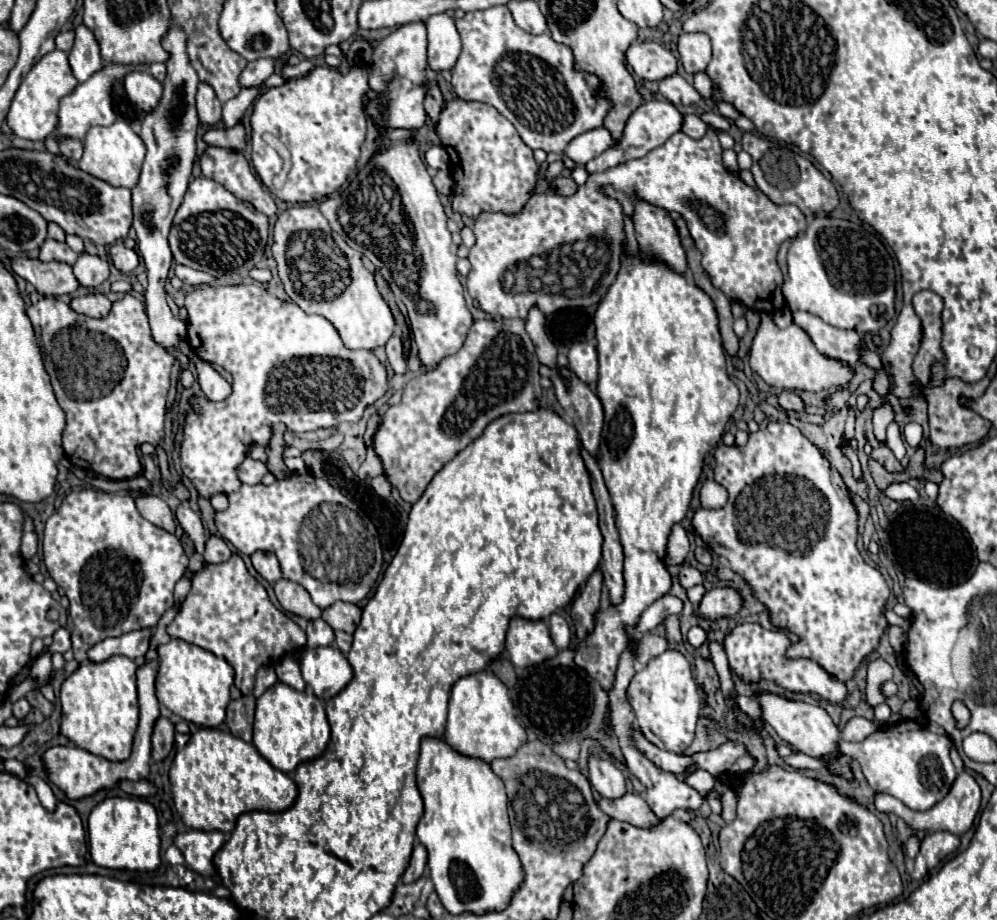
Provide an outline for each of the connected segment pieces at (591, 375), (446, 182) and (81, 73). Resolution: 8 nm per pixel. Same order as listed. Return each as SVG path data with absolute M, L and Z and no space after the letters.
M578 341L571 345L568 364L586 384L598 380L598 352L595 343Z
M438 170L436 176L434 176L434 186L436 186L436 190L438 190L440 194L450 196L450 194L452 194L452 176L450 176L450 172Z
M84 26L76 28L76 42L74 42L72 52L68 54L68 62L70 62L72 74L78 82L86 82L92 74L96 74L104 68L104 60L100 56L98 44L96 44L92 32L88 32L88 28L84 28Z

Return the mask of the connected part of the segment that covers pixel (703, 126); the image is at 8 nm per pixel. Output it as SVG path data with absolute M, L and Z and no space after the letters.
M684 114L684 124L682 124L682 132L684 134L688 134L690 138L700 138L700 136L704 136L706 130L708 130L708 124L702 122L700 116Z

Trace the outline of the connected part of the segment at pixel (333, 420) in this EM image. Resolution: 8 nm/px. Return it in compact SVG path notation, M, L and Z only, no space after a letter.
M202 284L186 296L186 310L192 352L204 362L222 366L232 376L234 388L228 400L202 404L202 412L196 412L196 404L192 404L186 418L180 466L202 498L230 494L240 488L236 468L246 458L252 442L264 442L268 438L270 424L282 422L294 432L308 432L342 422L358 422L364 408L384 396L388 388L386 370L372 352L344 348L336 328L326 318L308 316L294 302L284 302L258 284Z

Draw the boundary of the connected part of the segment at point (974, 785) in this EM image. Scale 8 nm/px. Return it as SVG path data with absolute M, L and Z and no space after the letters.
M960 772L958 778L956 778L956 784L952 786L952 792L948 792L948 796L940 804L932 806L926 812L910 810L908 806L904 806L902 802L898 802L898 798L894 798L890 794L884 794L884 792L876 792L874 804L876 804L876 808L880 812L884 812L884 814L896 814L898 818L902 818L914 832L946 830L946 832L952 832L956 836L962 836L972 826L972 822L974 822L974 818L978 814L978 808L980 808L980 786L978 786L978 782L968 772Z

